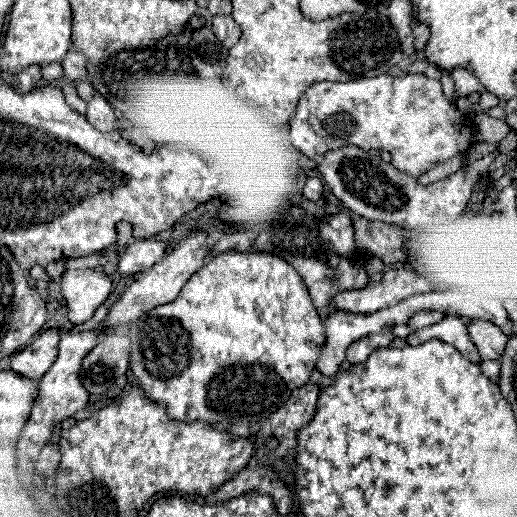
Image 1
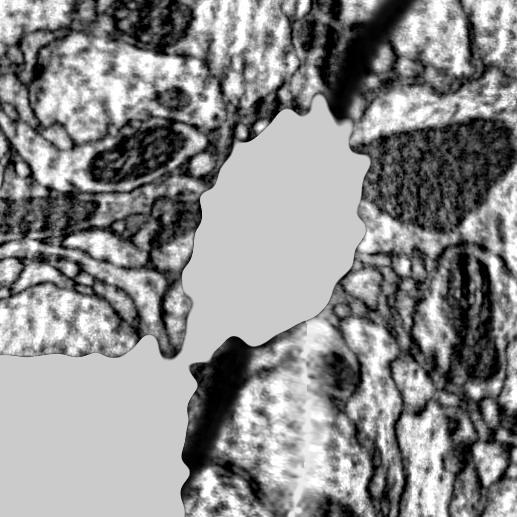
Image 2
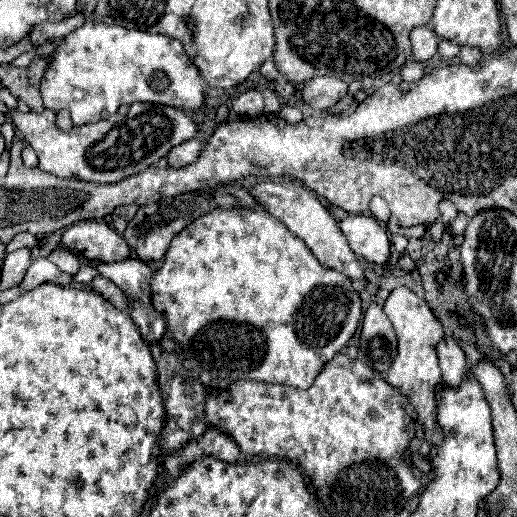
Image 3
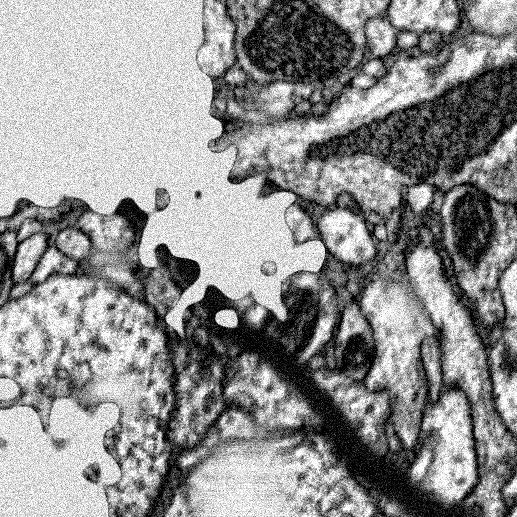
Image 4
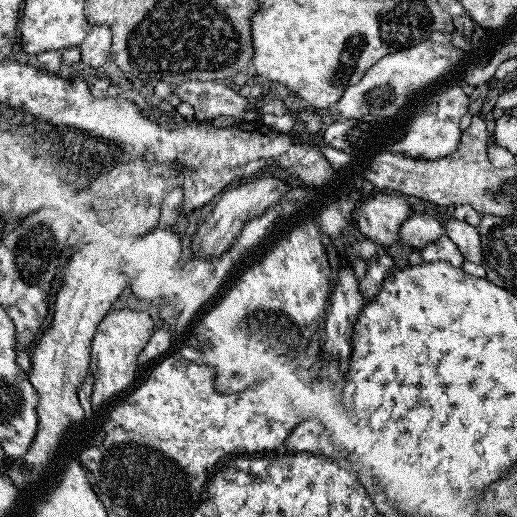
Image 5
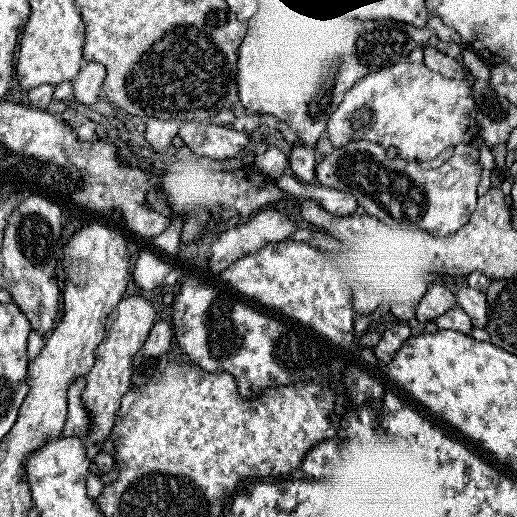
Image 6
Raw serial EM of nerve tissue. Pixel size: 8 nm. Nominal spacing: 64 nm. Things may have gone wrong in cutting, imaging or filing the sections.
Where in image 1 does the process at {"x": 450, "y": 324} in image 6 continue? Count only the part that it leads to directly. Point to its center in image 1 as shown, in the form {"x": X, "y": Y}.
{"x": 454, "y": 330}

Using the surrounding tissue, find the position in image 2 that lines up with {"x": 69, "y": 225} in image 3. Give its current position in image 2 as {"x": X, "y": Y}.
{"x": 72, "y": 233}

